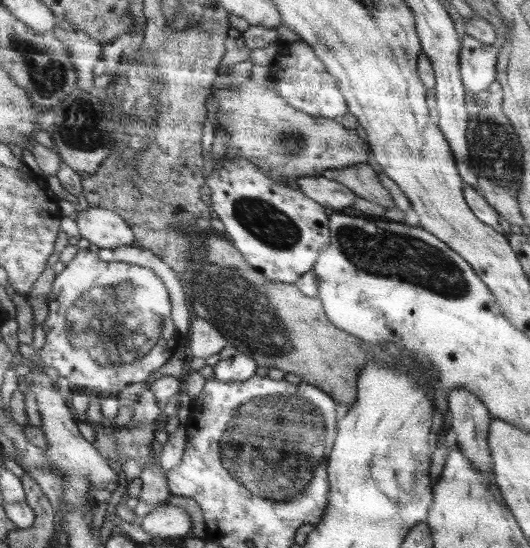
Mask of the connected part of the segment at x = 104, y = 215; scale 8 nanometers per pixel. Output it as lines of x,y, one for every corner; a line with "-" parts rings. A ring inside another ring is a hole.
89,207
80,210
75,222
80,237
100,248
120,248
132,245
134,241
133,230
125,219
109,209

